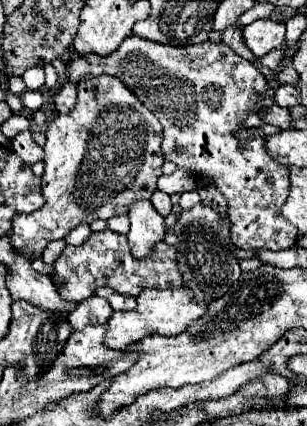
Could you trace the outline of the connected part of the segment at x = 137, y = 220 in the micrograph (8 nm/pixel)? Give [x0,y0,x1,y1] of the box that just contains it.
[127,200,167,258]

